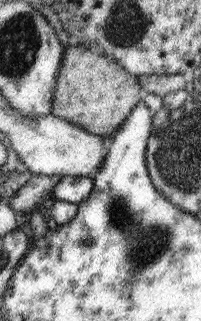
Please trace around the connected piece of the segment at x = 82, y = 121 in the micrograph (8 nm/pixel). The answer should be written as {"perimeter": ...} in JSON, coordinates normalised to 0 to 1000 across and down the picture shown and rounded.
{"perimeter":[[[348,131],[348,143],[323,150],[318,202],[299,209],[299,240],[279,252],[259,355],[343,374],[343,383],[378,386],[423,408],[458,411],[463,421],[542,424],[612,389],[711,299],[687,237],[642,227],[602,209],[602,199],[542,184],[522,168],[483,168],[423,140]]]}

